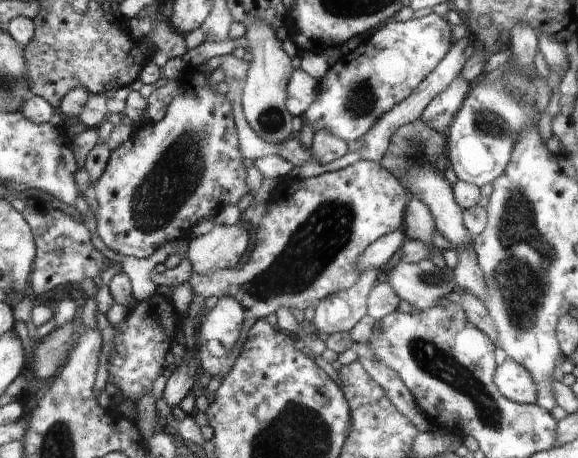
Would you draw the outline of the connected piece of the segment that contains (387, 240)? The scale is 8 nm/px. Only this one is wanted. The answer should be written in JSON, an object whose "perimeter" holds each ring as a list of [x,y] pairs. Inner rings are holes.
{"perimeter":[[[401,225],[367,246],[358,260],[357,266],[360,273],[371,267],[381,269],[383,264],[387,264],[389,260],[393,259],[393,256],[397,254],[397,250],[404,245],[405,231],[406,228]]]}

